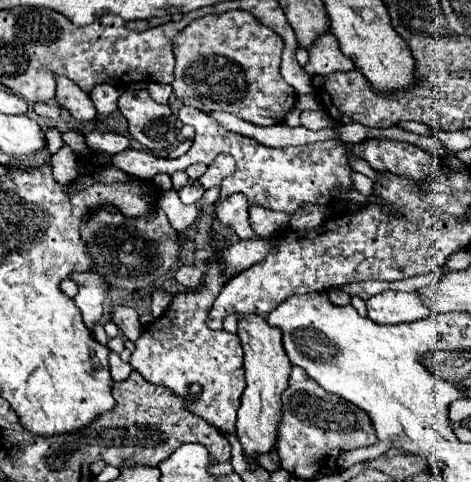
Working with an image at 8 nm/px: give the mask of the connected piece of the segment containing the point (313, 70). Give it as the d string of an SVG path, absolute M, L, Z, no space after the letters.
M325 31L309 47L309 61L303 69L307 75L329 75L333 71L351 71L353 61L343 55L337 37Z

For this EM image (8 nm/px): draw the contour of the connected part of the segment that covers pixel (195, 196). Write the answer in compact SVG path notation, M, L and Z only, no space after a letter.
M189 179L189 183L187 183L183 189L179 189L177 193L179 193L179 197L181 197L181 201L183 201L185 205L195 205L197 201L201 201L205 189L201 187L199 179Z

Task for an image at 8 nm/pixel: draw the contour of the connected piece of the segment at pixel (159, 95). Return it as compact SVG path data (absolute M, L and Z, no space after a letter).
M149 83L149 85L147 85L147 93L151 93L151 97L153 97L157 103L169 103L172 86L163 83Z

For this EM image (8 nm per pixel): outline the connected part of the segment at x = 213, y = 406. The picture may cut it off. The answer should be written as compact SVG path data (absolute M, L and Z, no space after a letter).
M237 241L229 249L221 251L221 259L227 265L225 275L219 271L213 257L205 277L205 285L197 289L197 293L193 291L177 293L167 313L145 327L143 335L135 343L135 351L129 361L131 367L139 371L141 377L145 377L145 381L167 387L177 397L185 397L187 387L193 381L197 381L201 385L201 395L191 399L187 409L197 417L209 421L223 435L229 433L235 435L239 397L243 393L243 381L245 381L243 349L237 335L231 335L227 331L211 331L205 325L205 319L227 279L251 267L253 263L261 261L271 249L273 249L271 241Z

